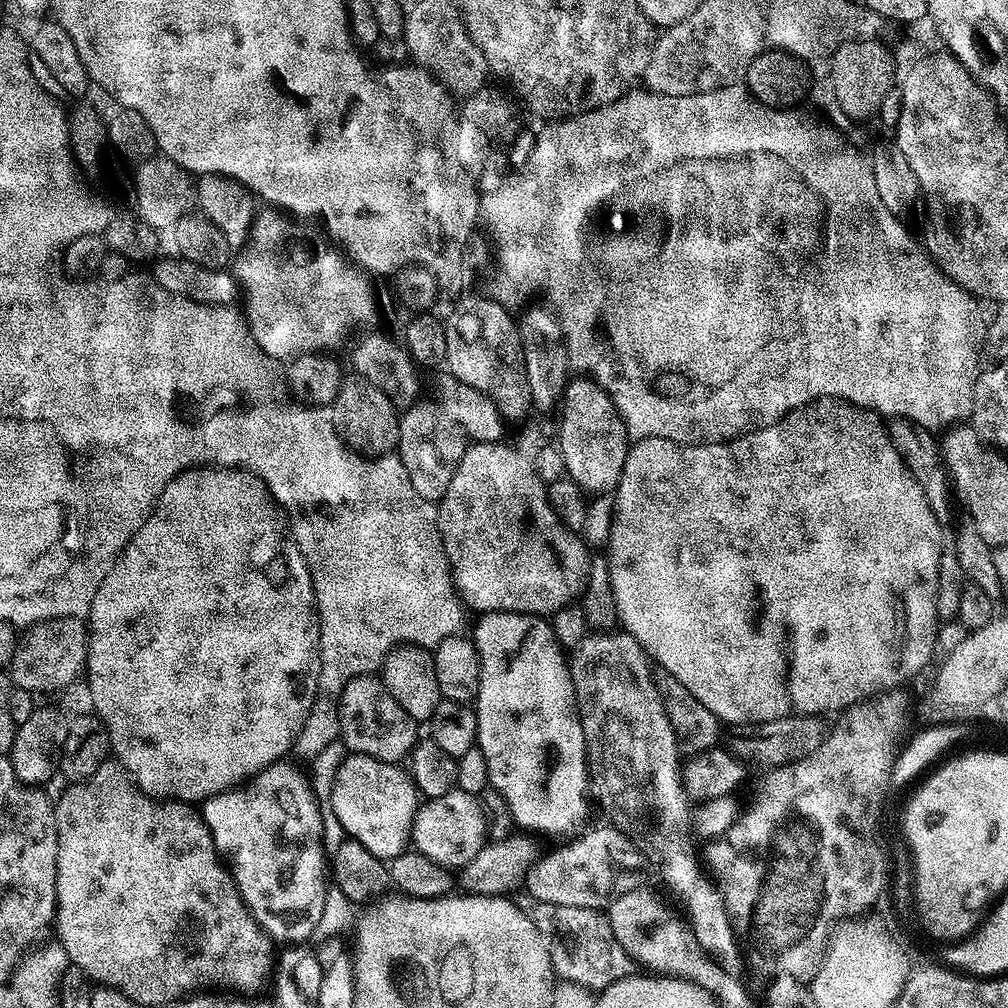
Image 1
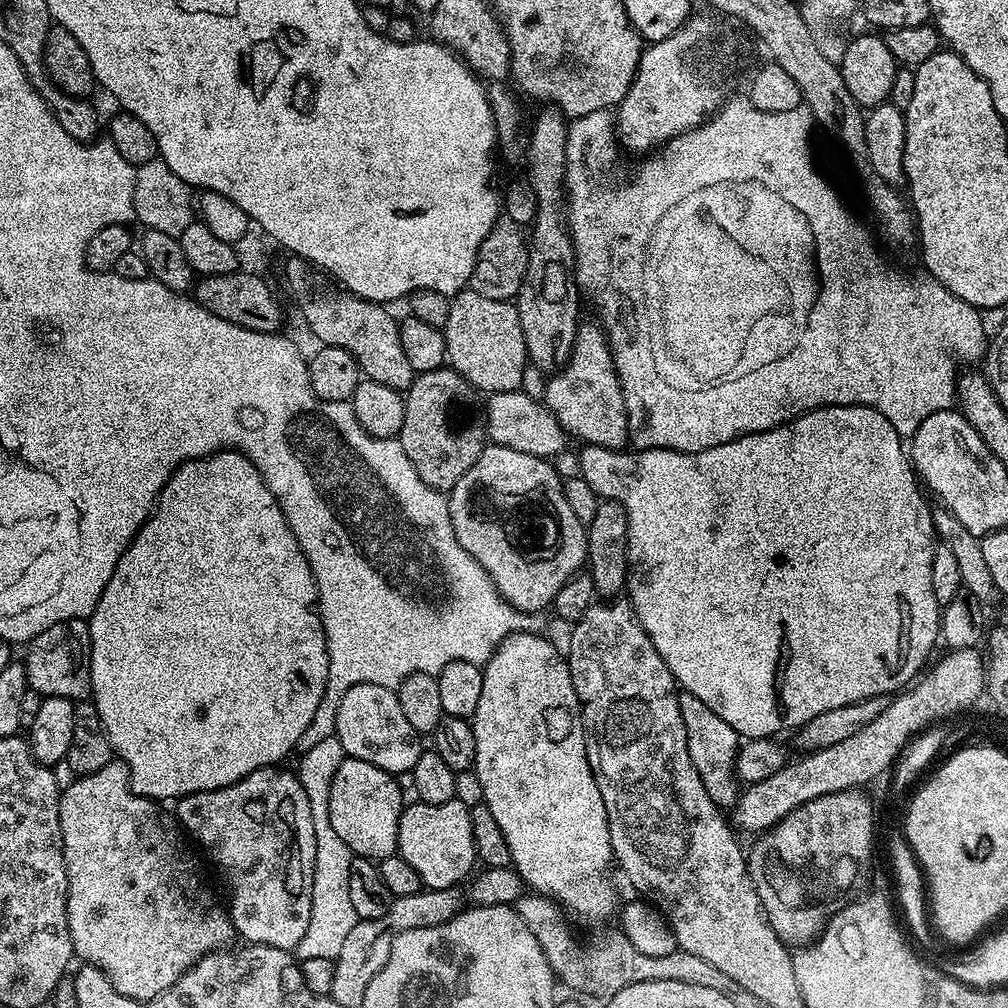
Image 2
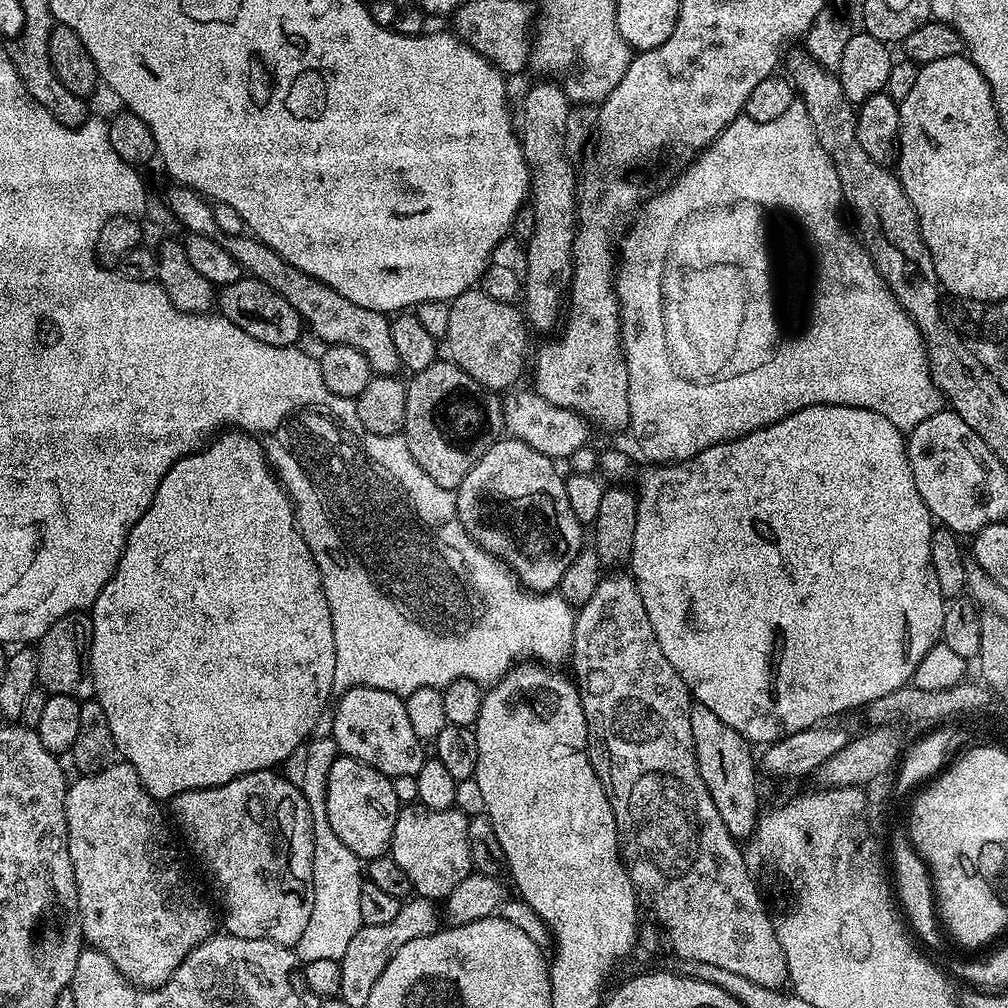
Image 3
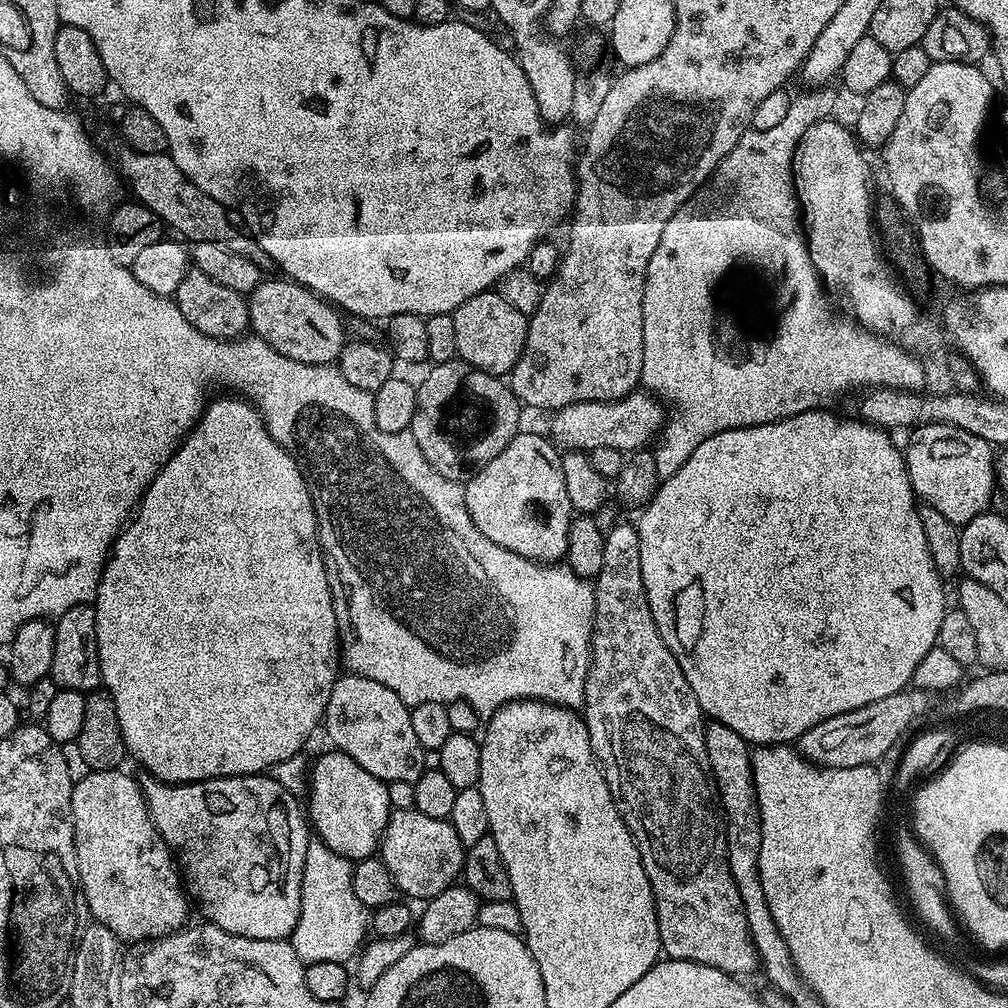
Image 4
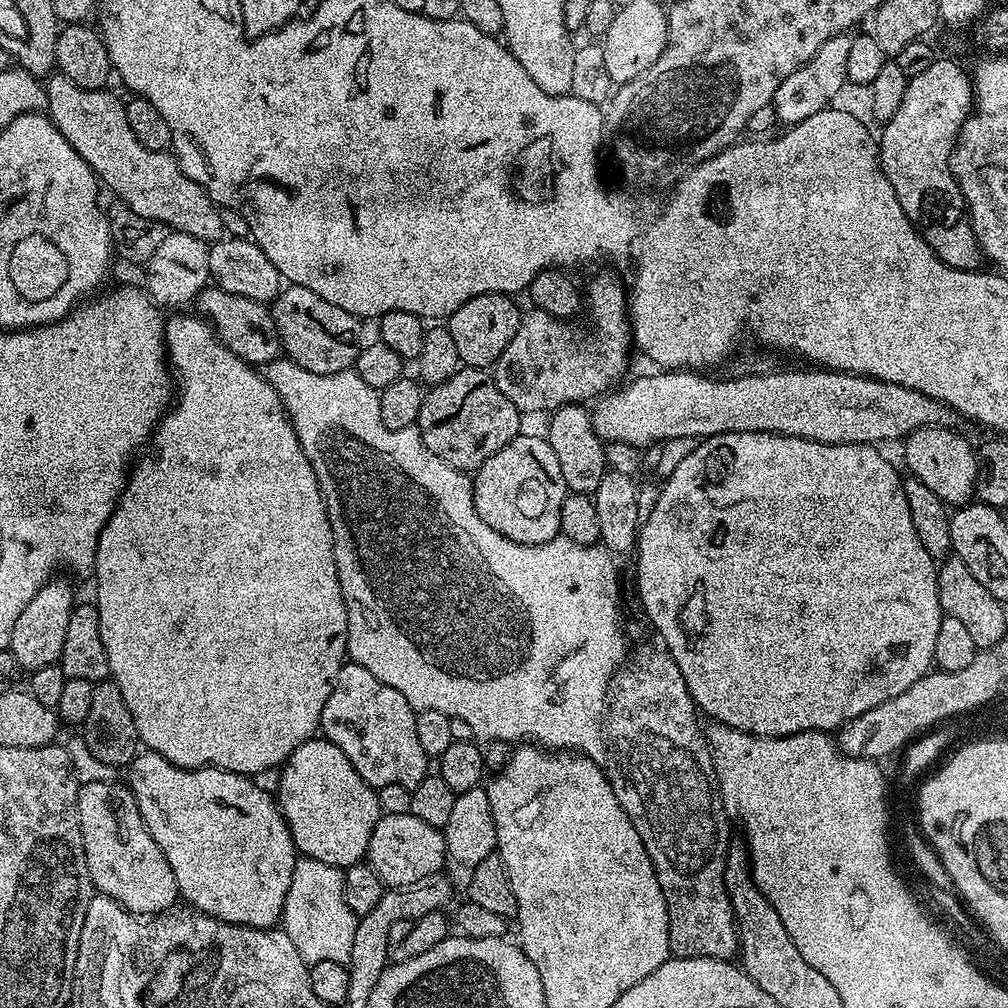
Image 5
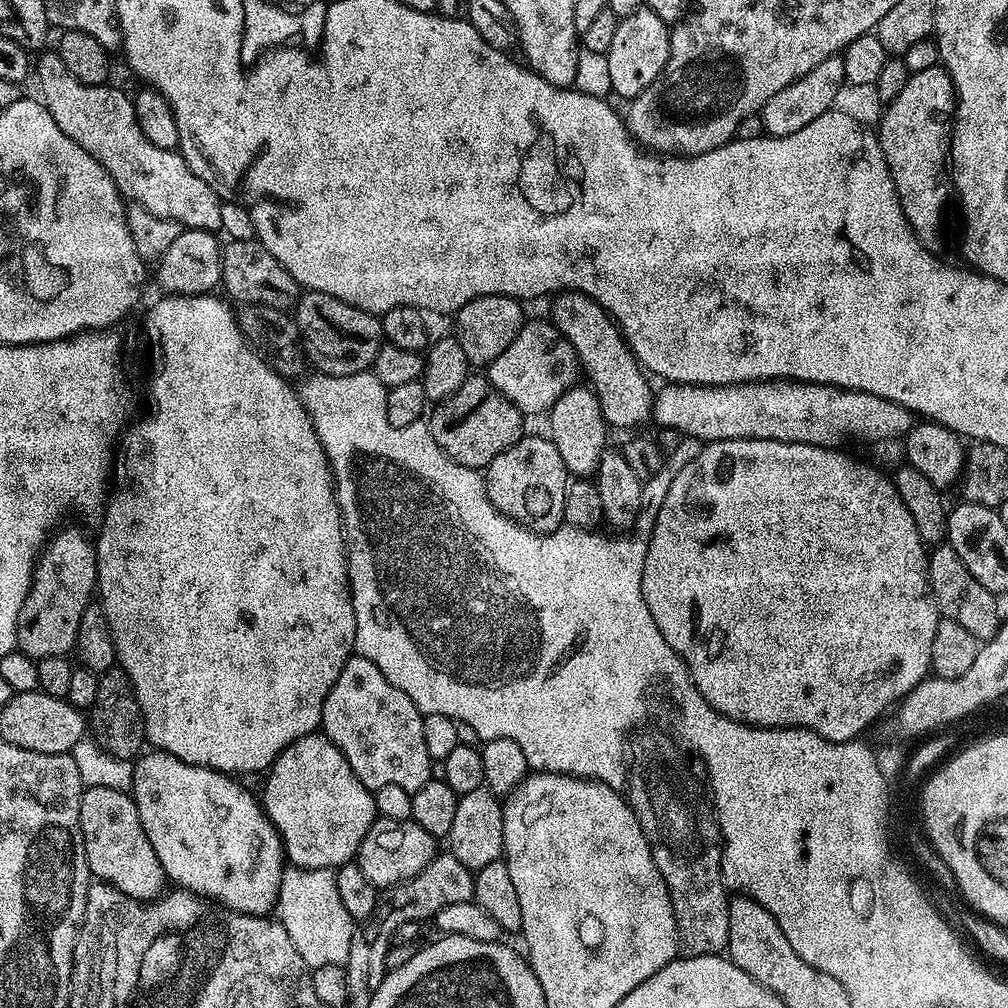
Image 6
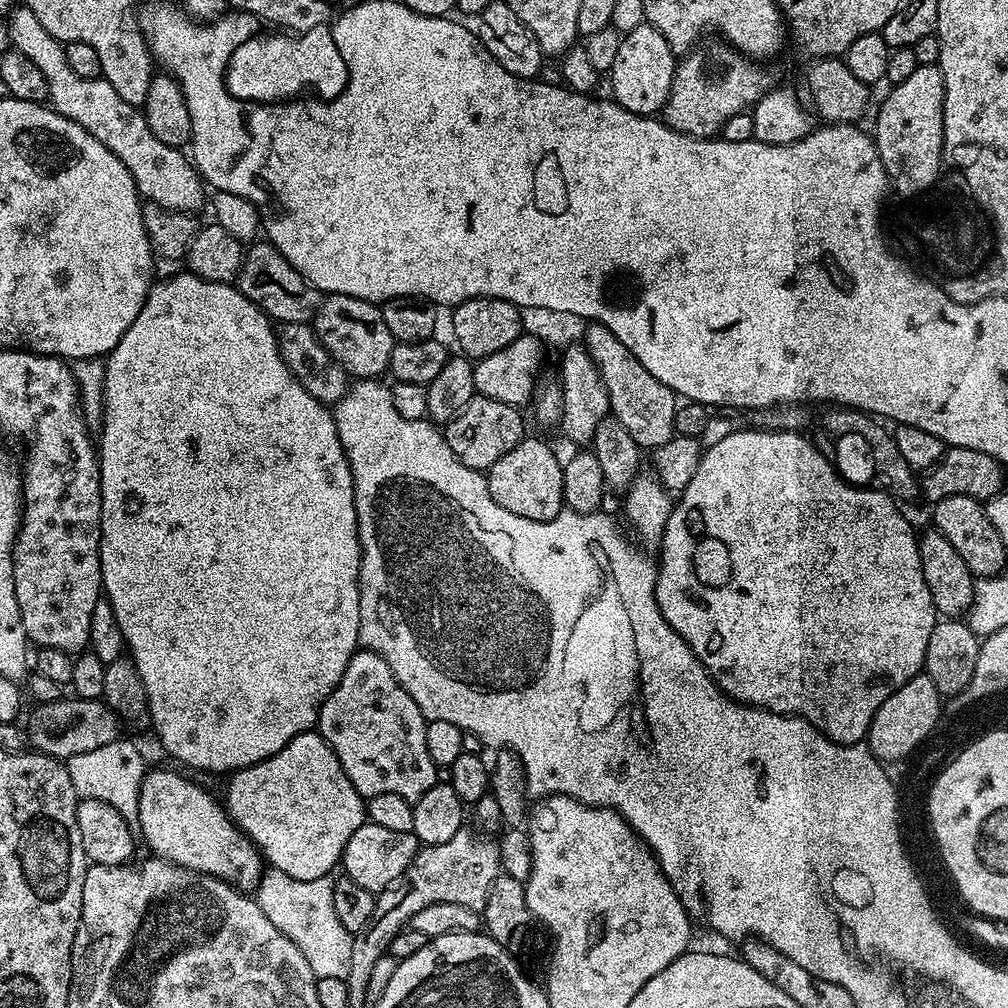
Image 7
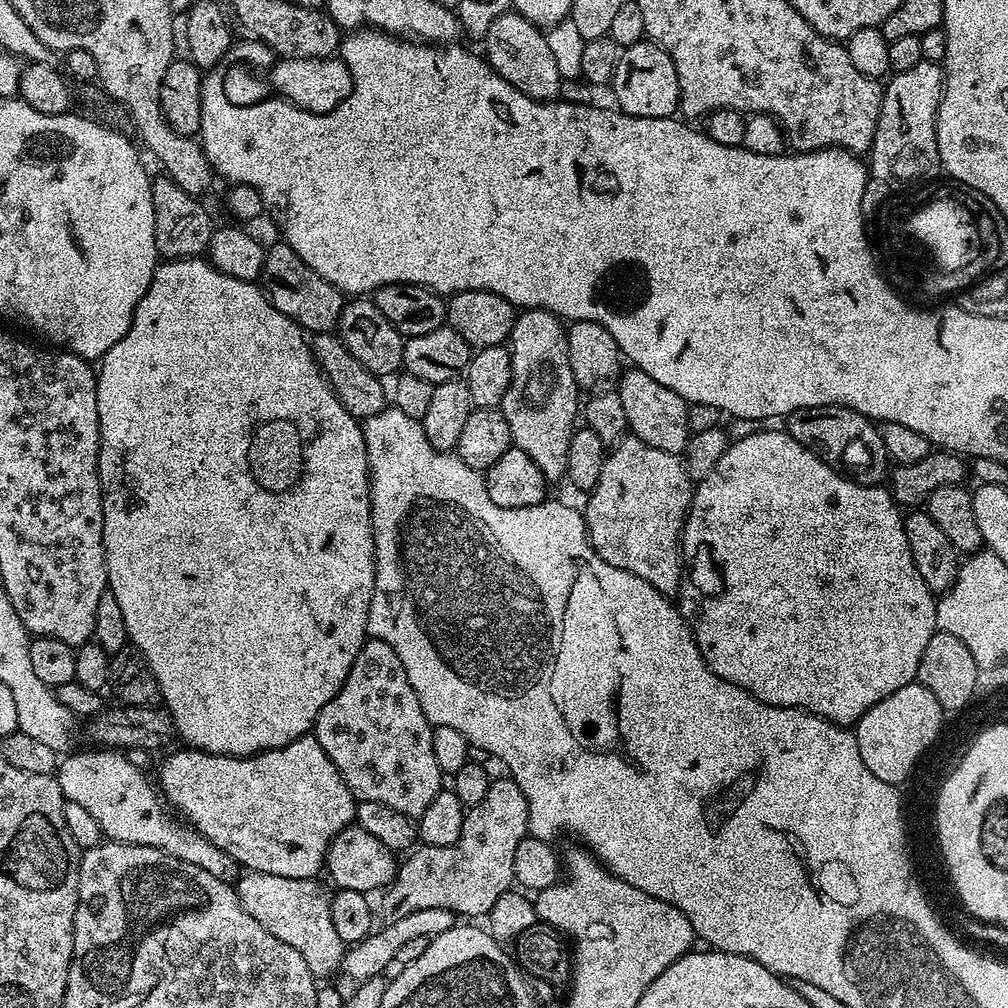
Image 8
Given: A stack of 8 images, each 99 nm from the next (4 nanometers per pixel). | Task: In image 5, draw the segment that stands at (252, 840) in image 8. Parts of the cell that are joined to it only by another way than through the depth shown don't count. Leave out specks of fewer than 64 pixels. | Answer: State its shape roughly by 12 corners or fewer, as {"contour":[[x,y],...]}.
{"contour":[[323,738],[284,761],[280,812],[301,857],[367,857],[377,789]]}

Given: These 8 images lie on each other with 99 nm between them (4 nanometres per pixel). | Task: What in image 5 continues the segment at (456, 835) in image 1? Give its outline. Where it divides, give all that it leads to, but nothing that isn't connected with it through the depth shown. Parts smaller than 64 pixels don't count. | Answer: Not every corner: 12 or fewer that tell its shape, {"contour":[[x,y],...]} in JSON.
{"contour":[[411,812],[381,815],[366,857],[388,888],[435,876],[445,833]]}

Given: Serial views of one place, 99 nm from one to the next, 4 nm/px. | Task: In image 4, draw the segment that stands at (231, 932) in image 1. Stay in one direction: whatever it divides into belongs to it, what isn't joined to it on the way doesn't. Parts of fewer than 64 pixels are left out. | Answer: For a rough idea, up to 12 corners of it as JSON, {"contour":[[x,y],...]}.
{"contour":[[139,779],[72,785],[80,885],[125,942],[189,923]]}

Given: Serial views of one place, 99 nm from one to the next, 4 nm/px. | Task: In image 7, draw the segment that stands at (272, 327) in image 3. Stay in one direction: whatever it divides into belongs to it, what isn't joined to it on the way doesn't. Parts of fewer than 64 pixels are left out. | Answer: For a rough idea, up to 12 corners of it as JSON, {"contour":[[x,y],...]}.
{"contour":[[325,295],[314,327],[349,377],[388,372],[394,341],[373,301]]}

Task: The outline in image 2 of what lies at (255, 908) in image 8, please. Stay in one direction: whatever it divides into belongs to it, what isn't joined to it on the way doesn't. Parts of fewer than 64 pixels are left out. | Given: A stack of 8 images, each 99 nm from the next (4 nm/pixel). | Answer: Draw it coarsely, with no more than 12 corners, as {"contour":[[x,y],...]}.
{"contour":[[335,734],[300,752],[314,818],[310,926],[297,961],[335,960],[358,917],[350,846],[330,826],[330,782],[346,759]]}

